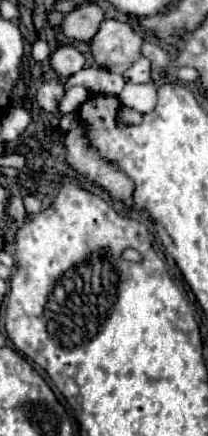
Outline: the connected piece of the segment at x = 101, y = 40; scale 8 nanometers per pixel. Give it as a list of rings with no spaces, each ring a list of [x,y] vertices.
[[[105,19],[91,41],[95,61],[111,73],[125,73],[141,57],[143,35],[127,21]]]

